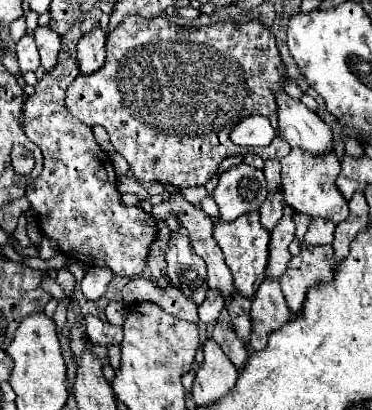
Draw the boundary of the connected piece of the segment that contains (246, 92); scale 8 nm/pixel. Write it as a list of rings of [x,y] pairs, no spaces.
[[[165,16],[125,18],[111,34],[107,34],[107,58],[101,70],[77,76],[67,88],[67,110],[87,126],[103,126],[113,148],[129,162],[131,174],[139,182],[163,182],[179,190],[189,186],[205,186],[217,172],[217,166],[233,154],[257,154],[263,160],[283,158],[289,144],[275,138],[267,148],[233,146],[229,138],[232,128],[251,114],[267,116],[277,128],[277,106],[273,90],[281,90],[285,66],[275,46],[273,34],[251,20],[245,24],[217,22],[209,26],[179,26]]]

